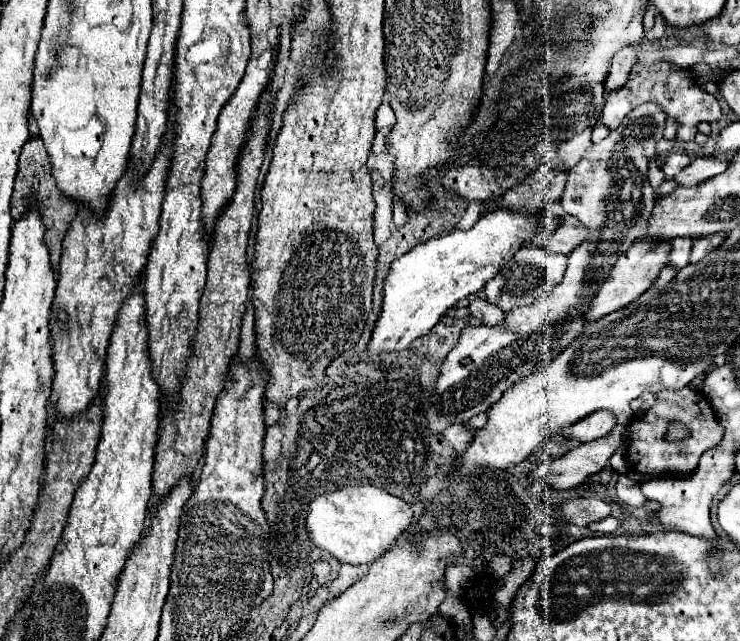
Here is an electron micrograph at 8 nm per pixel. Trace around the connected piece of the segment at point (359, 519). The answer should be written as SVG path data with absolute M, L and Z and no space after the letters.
M360 485L318 497L310 503L306 525L314 545L328 551L340 563L370 565L394 545L406 527L412 525L412 517L414 513L406 501L378 487Z

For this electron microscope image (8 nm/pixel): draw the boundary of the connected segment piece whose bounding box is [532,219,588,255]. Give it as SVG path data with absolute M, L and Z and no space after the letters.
M574 219L574 231L562 231L562 225L560 225L560 229L556 229L554 233L544 233L544 235L540 235L538 239L534 239L534 243L532 245L542 245L544 249L548 249L548 251L554 251L554 253L562 253L562 255L568 255L570 251L574 251L580 243L584 243L586 241L586 229L584 229L584 225L578 221L578 219Z

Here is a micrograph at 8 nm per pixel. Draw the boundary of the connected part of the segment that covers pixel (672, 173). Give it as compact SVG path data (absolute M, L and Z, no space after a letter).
M670 153L664 163L662 163L662 173L668 179L674 179L678 175L678 171L682 171L682 167L686 167L690 163L690 157L684 153Z

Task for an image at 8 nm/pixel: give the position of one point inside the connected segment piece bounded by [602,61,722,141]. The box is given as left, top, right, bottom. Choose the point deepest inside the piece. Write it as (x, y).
(675, 89)

